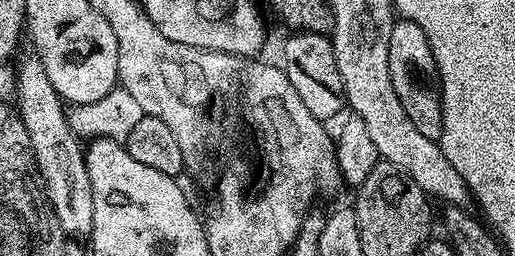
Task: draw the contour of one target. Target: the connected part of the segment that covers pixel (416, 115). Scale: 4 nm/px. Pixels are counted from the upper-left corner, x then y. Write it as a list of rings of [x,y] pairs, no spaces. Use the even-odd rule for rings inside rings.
[[[399,17],[393,22],[393,31],[389,31],[389,63],[393,87],[401,99],[401,107],[405,107],[409,119],[413,119],[421,135],[438,142],[443,130],[443,102],[434,88],[426,89],[427,77],[419,70],[419,65],[434,66],[435,60],[425,31],[421,31],[415,21]]]

